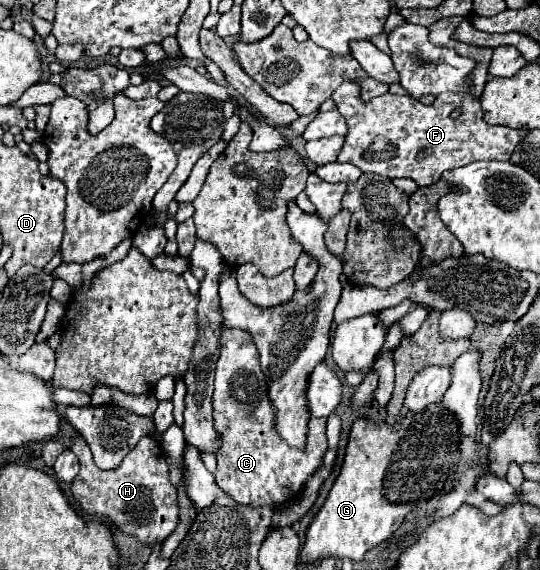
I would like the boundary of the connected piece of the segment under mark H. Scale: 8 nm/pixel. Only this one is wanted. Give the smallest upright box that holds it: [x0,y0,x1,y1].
[68,433,180,547]

